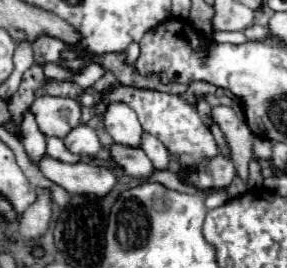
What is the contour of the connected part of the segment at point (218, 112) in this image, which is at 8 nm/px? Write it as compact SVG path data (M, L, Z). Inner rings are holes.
M213 107L211 113L213 121L221 127L221 131L225 133L225 139L231 147L231 159L237 167L237 175L247 181L249 179L249 161L253 159L253 131L249 131L247 123L239 121L237 115L233 113L231 107Z

